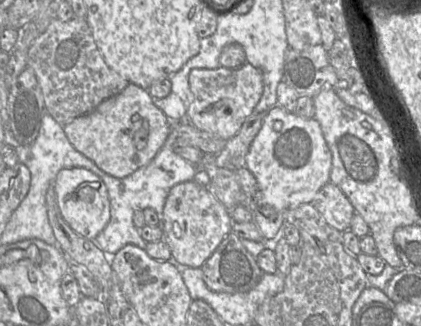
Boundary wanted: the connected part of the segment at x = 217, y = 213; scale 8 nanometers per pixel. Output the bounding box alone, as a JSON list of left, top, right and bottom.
[161,181,232,268]

